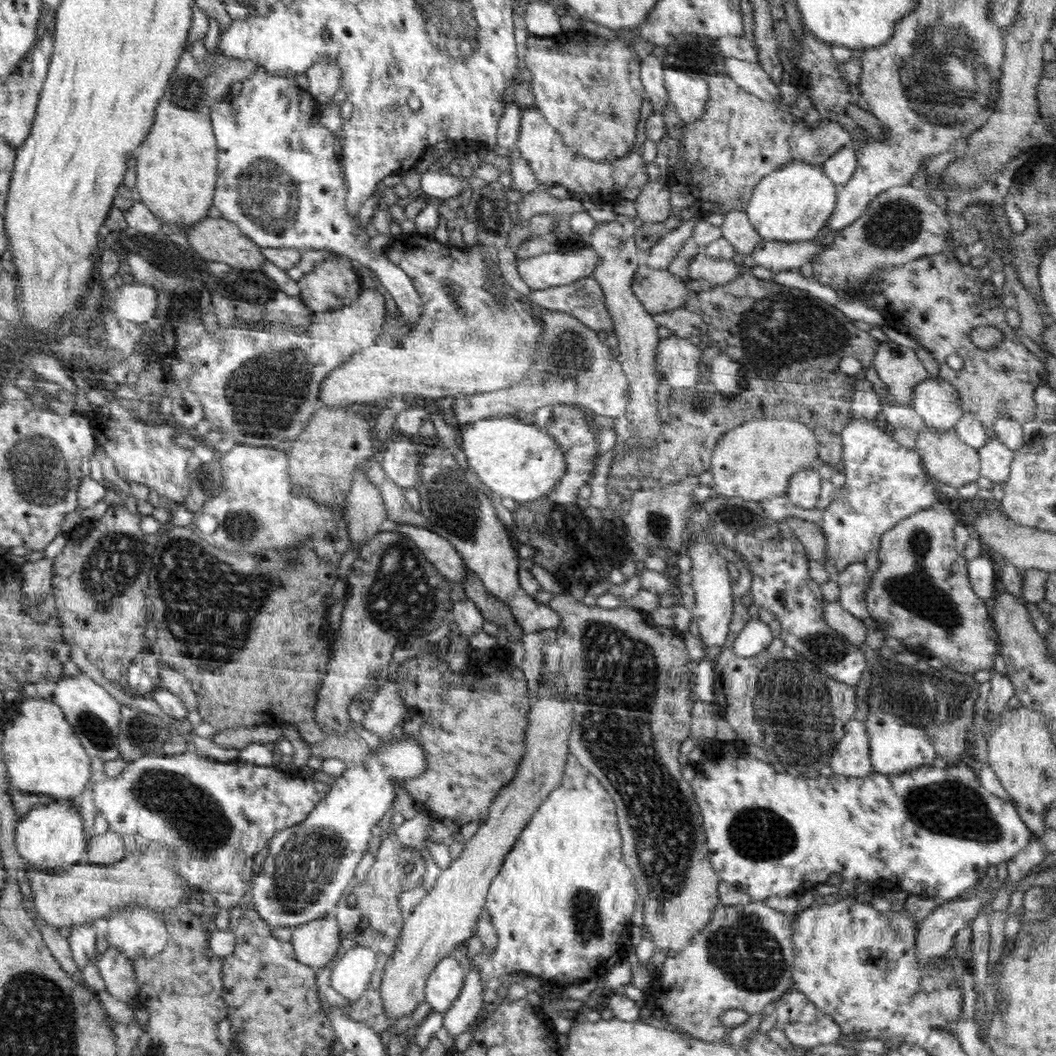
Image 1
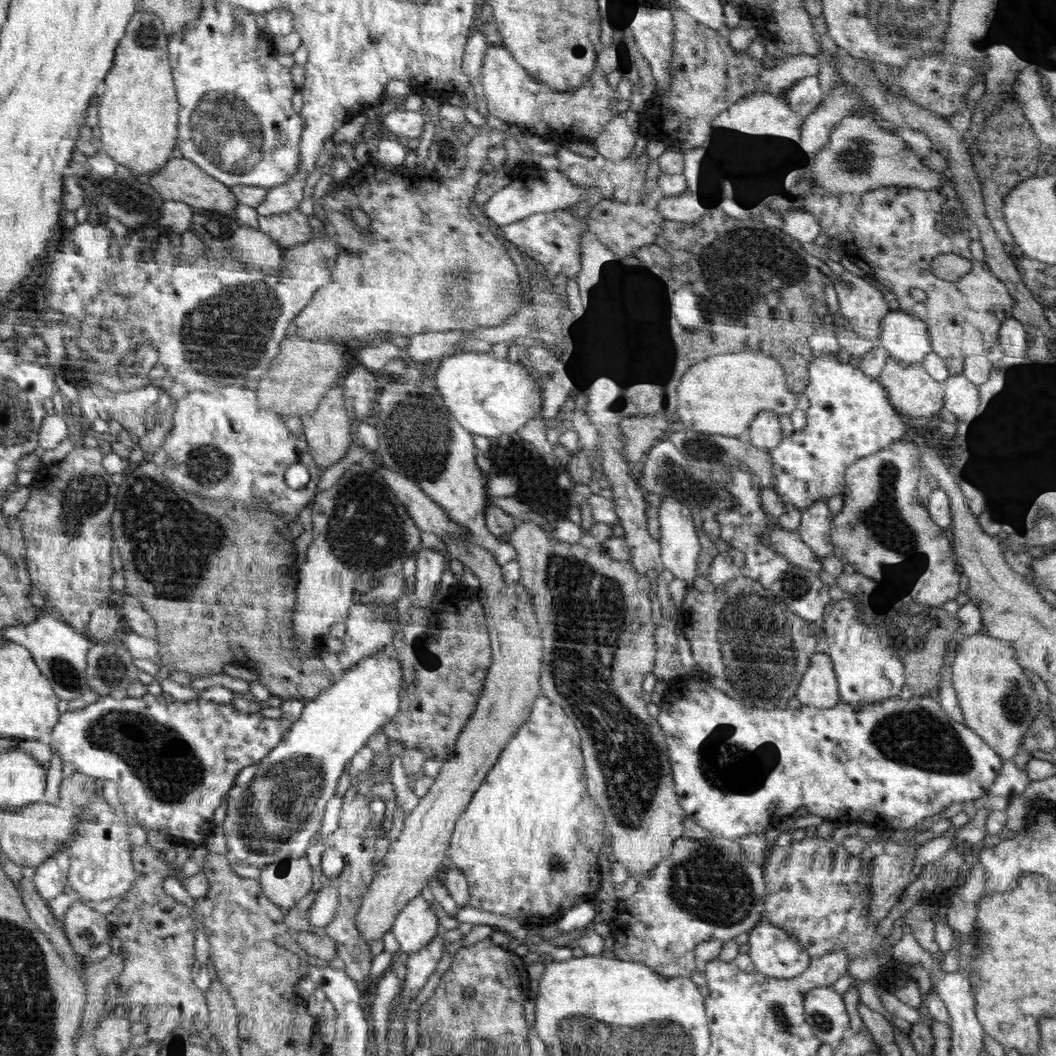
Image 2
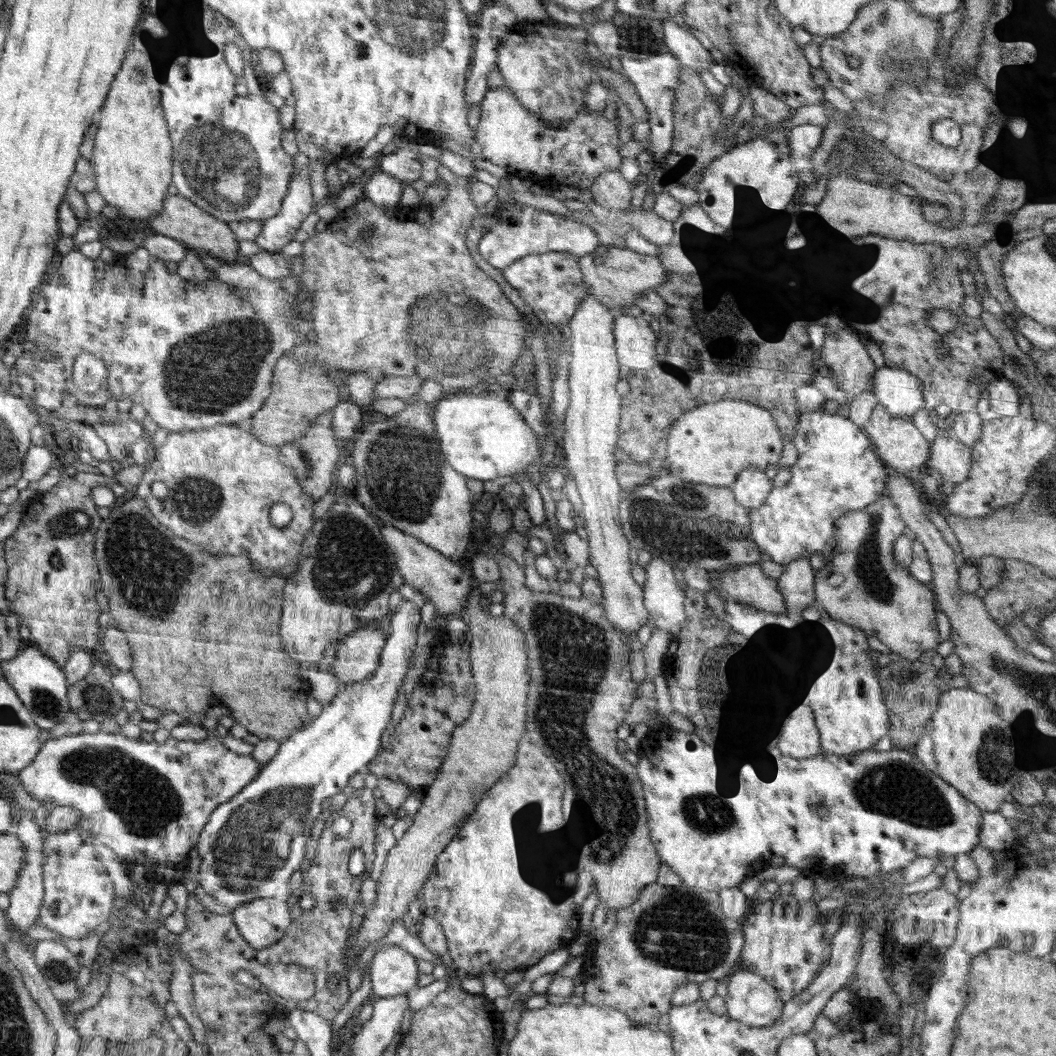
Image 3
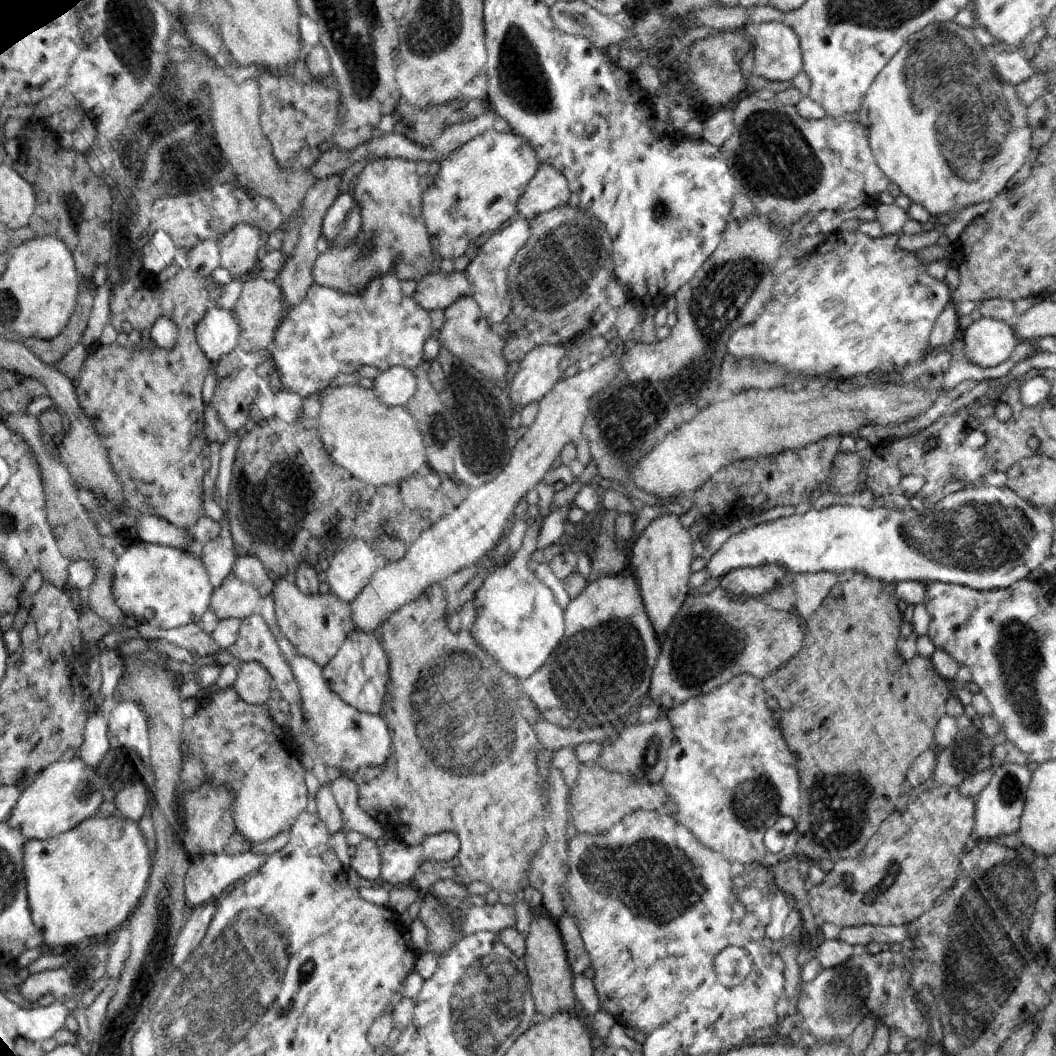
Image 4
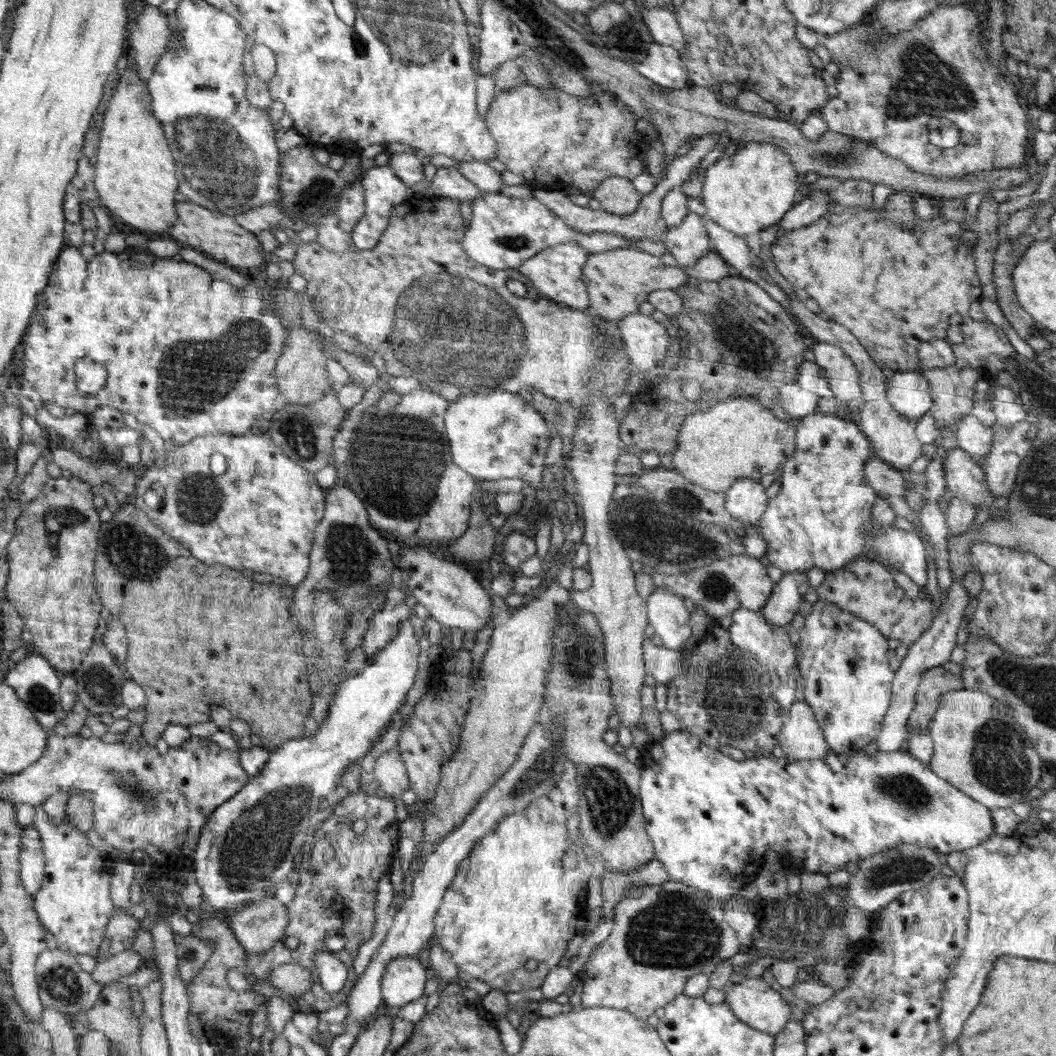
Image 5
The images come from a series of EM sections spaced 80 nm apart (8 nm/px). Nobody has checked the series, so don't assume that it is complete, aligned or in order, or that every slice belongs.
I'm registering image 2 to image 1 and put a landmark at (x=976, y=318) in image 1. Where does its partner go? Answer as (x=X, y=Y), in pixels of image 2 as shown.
(x=938, y=249)

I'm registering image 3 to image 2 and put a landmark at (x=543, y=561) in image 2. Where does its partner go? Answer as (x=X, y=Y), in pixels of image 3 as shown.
(x=526, y=605)

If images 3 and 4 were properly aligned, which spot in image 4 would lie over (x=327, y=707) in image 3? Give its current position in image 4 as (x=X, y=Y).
(x=830, y=570)

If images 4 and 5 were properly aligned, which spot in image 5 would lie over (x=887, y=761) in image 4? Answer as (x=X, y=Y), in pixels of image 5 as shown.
(x=144, y=626)

